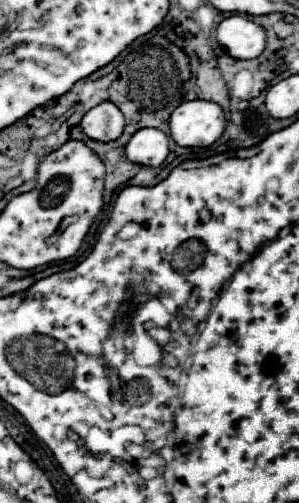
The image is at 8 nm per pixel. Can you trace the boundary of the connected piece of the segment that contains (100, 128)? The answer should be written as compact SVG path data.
M101 102L91 108L81 120L83 132L97 142L113 142L121 136L125 120L121 110L111 102Z

